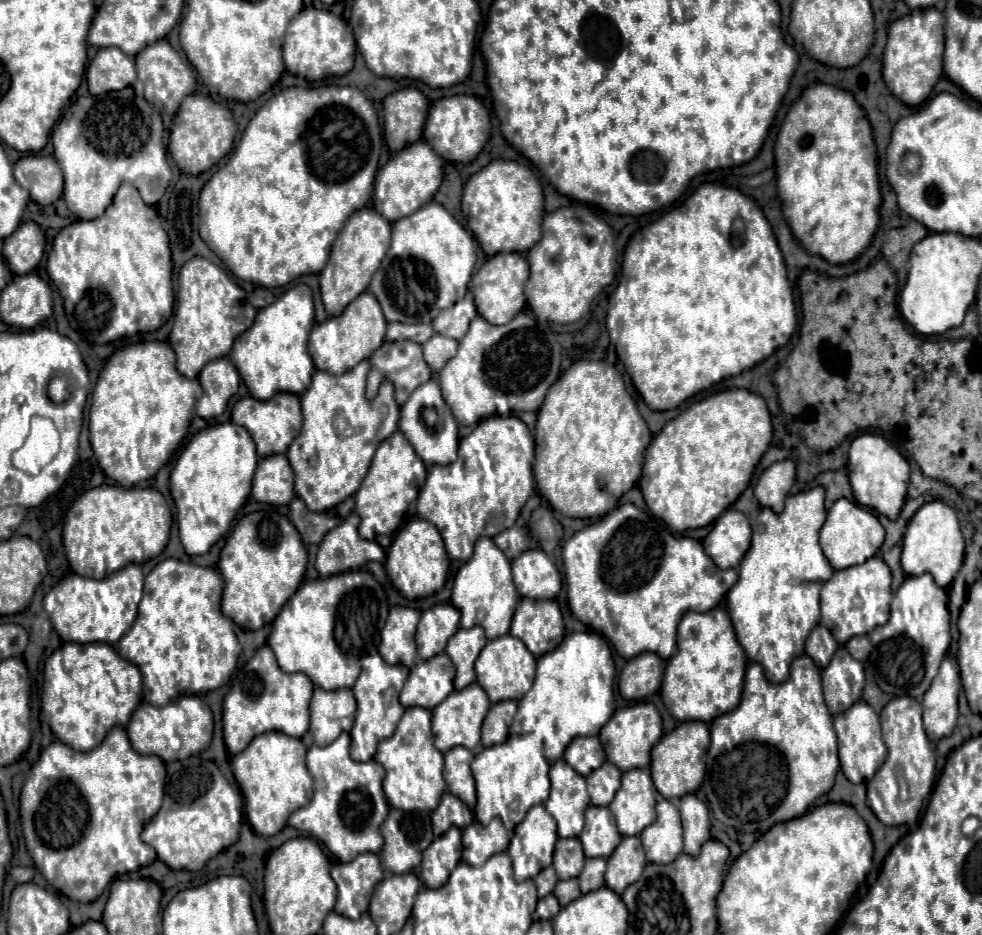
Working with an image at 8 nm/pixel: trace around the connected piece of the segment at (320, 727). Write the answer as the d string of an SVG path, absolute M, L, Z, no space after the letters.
M350 688L326 692L314 690L310 702L310 730L308 736L314 744L330 744L340 732L348 732L354 726L356 700Z

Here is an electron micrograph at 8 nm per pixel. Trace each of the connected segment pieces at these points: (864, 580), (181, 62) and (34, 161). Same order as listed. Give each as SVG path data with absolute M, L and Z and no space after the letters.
M872 556L866 564L836 570L834 576L822 586L820 604L822 620L820 624L834 632L834 638L840 644L846 644L852 636L870 634L876 626L882 626L890 618L892 602L892 574L882 556Z
M158 40L150 44L150 48L144 48L136 56L137 79L133 84L136 95L143 96L158 108L158 112L174 116L186 96L190 96L196 88L196 74L188 60L184 60L166 40Z
M24 156L14 164L14 178L30 192L30 198L40 206L50 206L62 196L62 170L54 156Z

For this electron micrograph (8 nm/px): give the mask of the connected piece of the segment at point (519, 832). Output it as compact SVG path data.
M542 804L530 808L526 818L516 826L508 848L514 878L522 882L526 878L534 878L542 868L550 866L556 840L556 822L546 808Z

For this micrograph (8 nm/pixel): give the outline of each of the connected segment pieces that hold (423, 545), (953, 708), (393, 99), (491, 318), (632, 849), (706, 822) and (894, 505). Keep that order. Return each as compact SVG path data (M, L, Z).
M414 518L408 524L404 524L398 530L392 546L388 548L386 572L392 580L392 584L408 600L426 598L426 596L440 592L444 588L446 576L448 576L448 566L450 566L450 558L444 550L440 532L434 528L434 524L430 524L428 520L422 520L422 518Z
M944 658L938 676L924 694L924 728L932 742L952 734L958 718L960 672L954 658Z
M402 88L392 92L384 100L384 140L392 152L398 152L422 138L422 128L426 122L430 102L418 88Z
M500 252L488 258L480 266L480 270L472 276L472 294L474 294L478 314L490 324L496 324L496 326L508 324L520 310L524 310L526 298L522 288L526 284L526 276L528 276L528 260L522 254Z
M638 836L622 838L620 846L608 858L606 870L606 886L618 894L626 890L628 884L634 884L646 866L644 848Z
M694 794L680 798L680 818L684 828L684 852L698 856L702 844L710 838L710 812Z
M862 434L850 446L848 478L852 484L854 498L858 500L858 504L880 512L880 514L888 516L890 520L898 518L898 514L906 502L908 472L910 472L910 468L908 468L908 462L904 460L904 456L894 446L890 446L882 436Z

